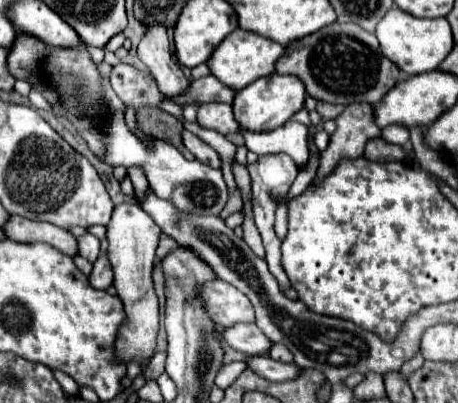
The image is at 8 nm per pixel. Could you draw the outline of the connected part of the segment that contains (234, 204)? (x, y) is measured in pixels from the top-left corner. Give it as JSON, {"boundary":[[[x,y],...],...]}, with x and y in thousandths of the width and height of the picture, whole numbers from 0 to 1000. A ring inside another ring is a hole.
{"boundary":[[[522,474],[509,489],[500,489],[500,504],[483,524],[483,543],[496,543],[496,533],[504,533],[513,524],[526,524],[526,484],[522,484]]]}

